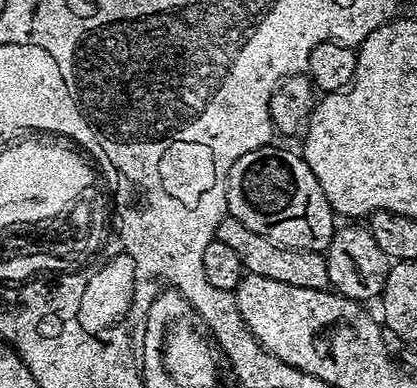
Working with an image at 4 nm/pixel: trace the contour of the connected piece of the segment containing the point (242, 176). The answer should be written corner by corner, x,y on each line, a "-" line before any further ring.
275,145
259,146
235,161
227,177
228,215
278,246
326,251
337,229
337,215
302,153

